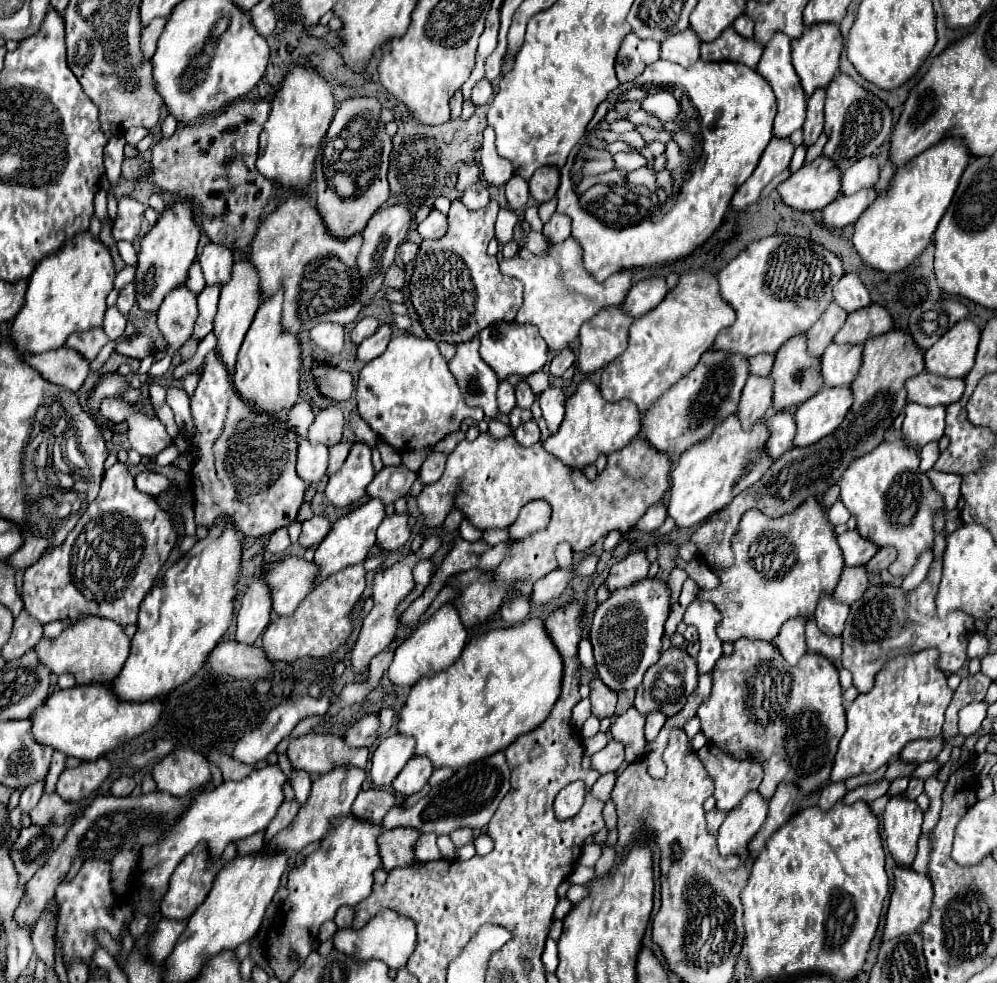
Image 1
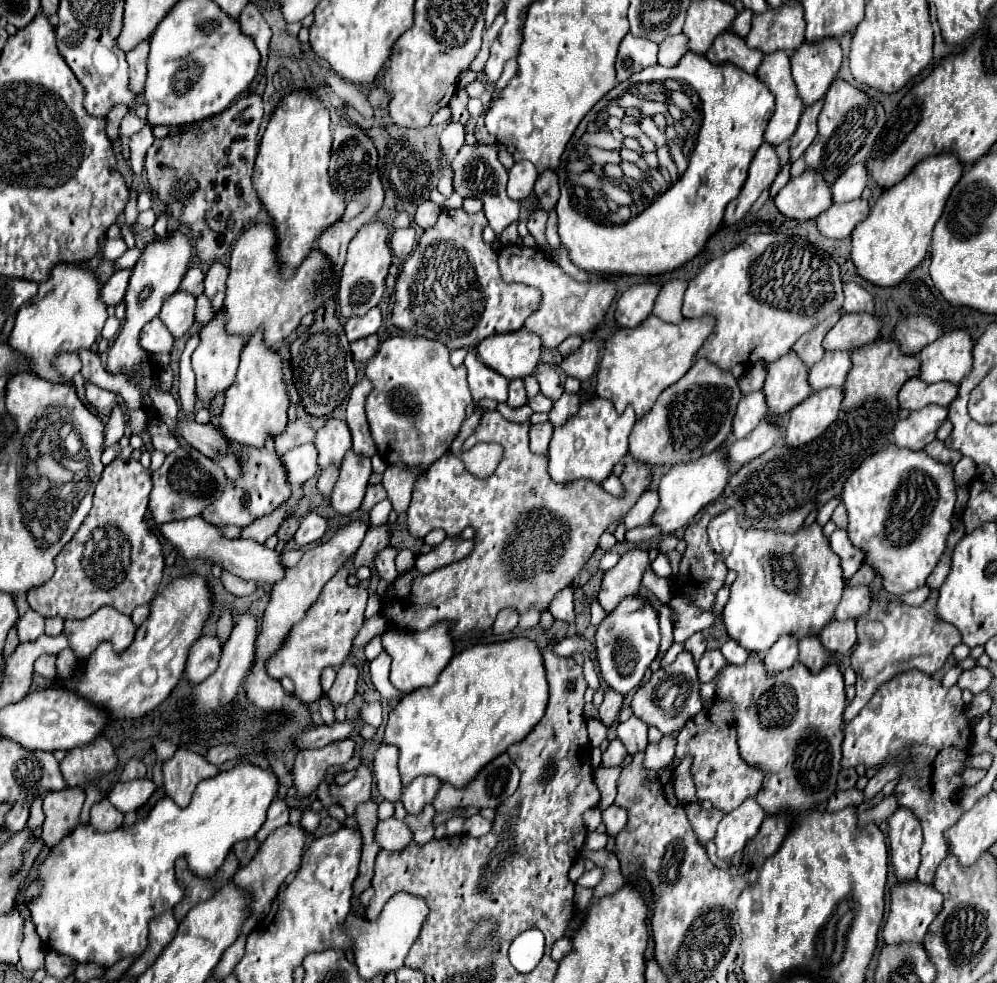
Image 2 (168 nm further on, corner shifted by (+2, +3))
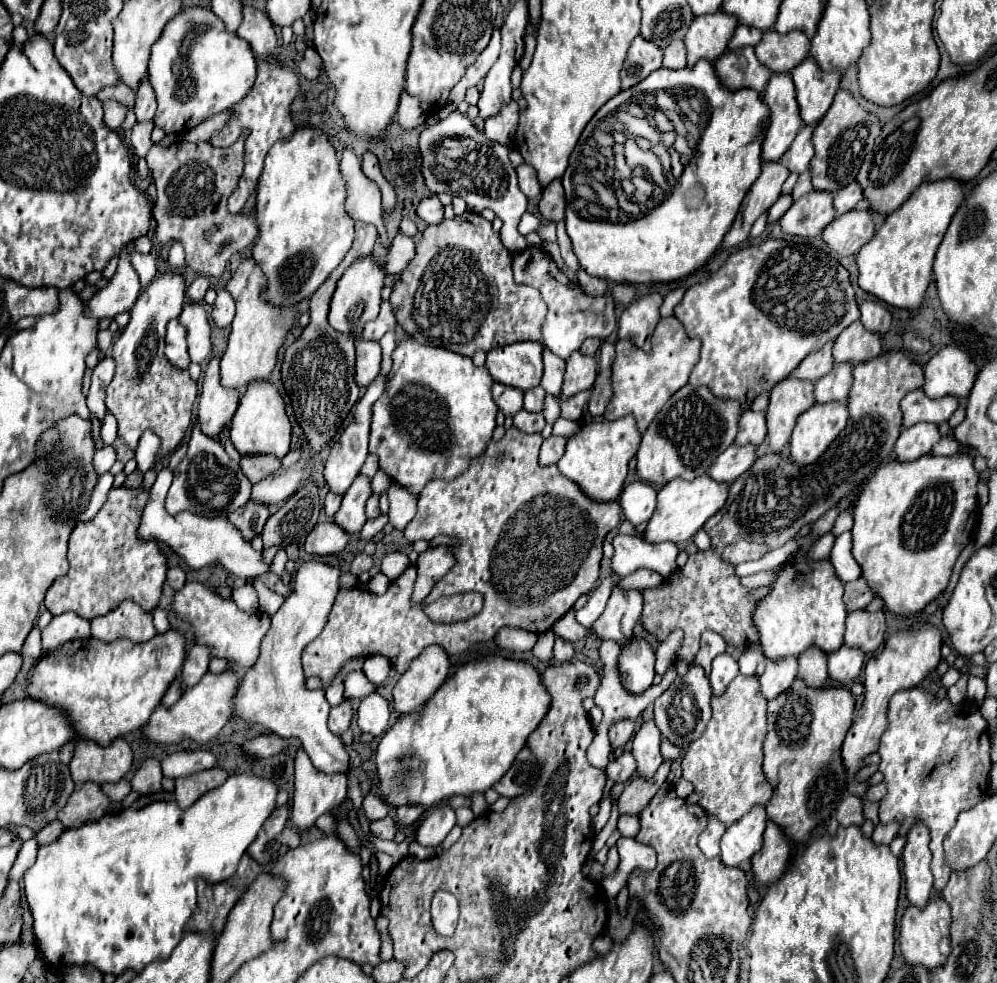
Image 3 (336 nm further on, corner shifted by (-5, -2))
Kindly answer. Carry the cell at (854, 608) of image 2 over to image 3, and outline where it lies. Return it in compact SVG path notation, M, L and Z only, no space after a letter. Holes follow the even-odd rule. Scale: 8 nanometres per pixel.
M866 609L850 611L846 617L846 645L858 645L864 653L874 653L884 643L886 617L882 611L870 613Z

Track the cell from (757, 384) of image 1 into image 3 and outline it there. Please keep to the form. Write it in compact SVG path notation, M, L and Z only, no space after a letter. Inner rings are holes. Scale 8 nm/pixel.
M746 409L740 417L736 443L738 445L760 445L766 439L766 413Z

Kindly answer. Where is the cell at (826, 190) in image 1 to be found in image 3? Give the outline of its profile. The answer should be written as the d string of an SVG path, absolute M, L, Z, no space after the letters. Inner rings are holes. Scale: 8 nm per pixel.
M816 191L802 195L780 219L782 231L800 237L816 237L834 219L834 195L830 191Z

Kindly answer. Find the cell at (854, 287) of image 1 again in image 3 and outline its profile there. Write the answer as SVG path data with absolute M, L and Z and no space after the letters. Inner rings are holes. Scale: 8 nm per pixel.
M864 301L858 305L860 309L860 321L868 331L874 331L878 335L884 335L890 329L892 315L888 309L884 309L880 303Z

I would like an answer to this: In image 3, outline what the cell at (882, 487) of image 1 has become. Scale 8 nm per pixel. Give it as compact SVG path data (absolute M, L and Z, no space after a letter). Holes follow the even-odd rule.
M956 453L950 457L922 455L916 461L884 461L874 475L864 483L854 507L854 549L852 555L862 567L862 577L874 587L876 595L884 599L894 615L912 615L922 611L940 591L946 589L956 557L966 547L964 531L970 515L976 511L976 483L972 459Z

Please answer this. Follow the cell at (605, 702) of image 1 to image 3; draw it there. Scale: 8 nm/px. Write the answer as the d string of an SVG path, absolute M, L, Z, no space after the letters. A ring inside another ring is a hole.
M620 719L610 727L610 743L612 747L624 747L628 739L634 733L634 721L632 719Z

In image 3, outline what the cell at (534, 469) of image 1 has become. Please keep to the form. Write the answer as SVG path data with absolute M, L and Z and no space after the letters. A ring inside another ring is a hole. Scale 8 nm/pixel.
M510 427L500 441L490 441L484 453L474 459L462 475L454 477L452 481L430 479L418 495L418 513L404 529L404 537L408 541L428 541L436 535L450 535L460 539L460 543L454 547L454 569L434 585L420 607L412 605L410 599L417 576L415 565L407 567L398 581L392 581L384 595L374 595L360 587L340 587L324 631L310 645L306 645L302 653L304 677L318 677L322 681L322 689L326 691L338 669L346 661L360 655L382 653L390 659L392 667L402 673L404 667L408 667L408 663L416 659L416 655L420 655L420 651L428 645L442 645L450 655L456 655L466 651L472 643L494 639L498 629L506 625L544 633L552 629L552 625L576 603L582 593L590 593L600 575L602 541L612 529L620 525L618 503L594 501L574 481L560 475L558 467L540 467L538 449L542 441L544 439L540 433L528 435L516 427ZM498 455L506 455L506 459L498 463ZM466 591L484 595L484 607L478 615L464 621L440 625L430 621L430 617L424 613L424 607L436 599Z

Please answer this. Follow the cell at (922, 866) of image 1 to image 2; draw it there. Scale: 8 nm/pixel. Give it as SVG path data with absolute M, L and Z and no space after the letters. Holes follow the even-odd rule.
M917 670L897 674L893 680L885 682L853 722L845 726L843 768L855 768L857 764L869 768L903 764L895 792L899 806L909 806L921 822L923 843L921 866L917 872L921 884L933 882L937 866L947 856L943 832L963 814L963 808L957 802L957 792L963 786L961 776L969 756L969 746L971 724L965 718L965 704L959 686L947 690L939 680Z

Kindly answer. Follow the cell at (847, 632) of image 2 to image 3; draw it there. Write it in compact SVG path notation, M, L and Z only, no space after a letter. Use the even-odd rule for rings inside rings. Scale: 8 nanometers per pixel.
M842 645L828 653L828 675L840 683L852 683L864 667L864 651L860 647Z

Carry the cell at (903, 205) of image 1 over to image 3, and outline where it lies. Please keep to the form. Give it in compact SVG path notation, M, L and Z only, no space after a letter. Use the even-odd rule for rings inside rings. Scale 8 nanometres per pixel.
M956 179L922 183L908 197L906 203L902 203L886 217L884 225L858 251L858 285L888 305L902 309L918 309L922 305L926 287L932 281L932 263L936 249L962 199L962 185Z

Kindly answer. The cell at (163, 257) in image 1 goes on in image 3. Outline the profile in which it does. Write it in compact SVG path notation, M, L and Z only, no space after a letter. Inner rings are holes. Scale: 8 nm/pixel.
M180 273L156 275L152 283L138 295L130 311L130 323L112 347L116 373L106 389L106 407L118 421L118 437L128 447L136 449L142 431L152 429L162 439L158 459L162 459L182 441L192 423L192 405L198 395L196 381L190 377L190 373L176 369L164 355L166 323L180 315L184 307L184 293L186 281Z

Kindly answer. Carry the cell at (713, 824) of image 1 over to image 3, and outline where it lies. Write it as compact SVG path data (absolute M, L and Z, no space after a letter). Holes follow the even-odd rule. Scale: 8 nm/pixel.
M706 813L706 817L708 817L708 825L706 825L706 829L702 831L702 835L698 839L698 847L700 847L700 851L708 859L712 859L712 857L718 857L720 855L718 843L722 839L724 831L726 831L726 825L716 815L712 815L712 813Z

